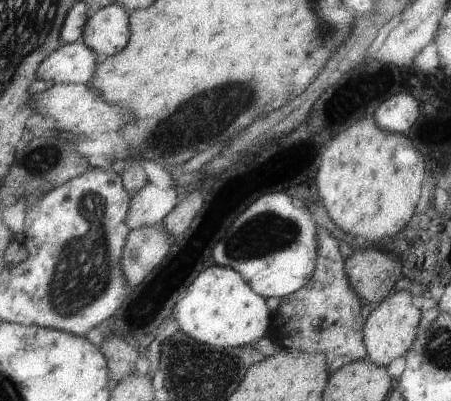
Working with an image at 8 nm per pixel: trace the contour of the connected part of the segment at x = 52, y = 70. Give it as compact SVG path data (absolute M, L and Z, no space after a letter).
M83 40L63 44L39 67L38 79L56 84L88 84L97 70L97 53Z

